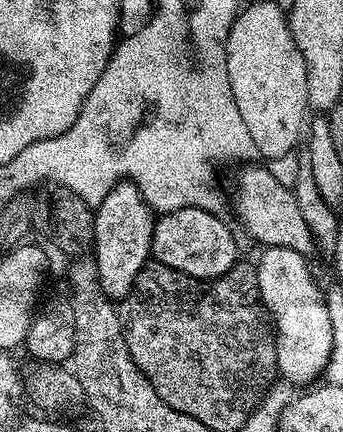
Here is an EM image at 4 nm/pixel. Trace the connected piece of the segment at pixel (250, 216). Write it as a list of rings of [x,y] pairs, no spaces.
[[[246,165],[241,168],[238,180],[234,183],[234,211],[242,222],[242,227],[263,248],[283,247],[296,249],[300,254],[309,256],[316,247],[312,229],[300,213],[294,191],[282,184],[269,172],[266,165]]]

